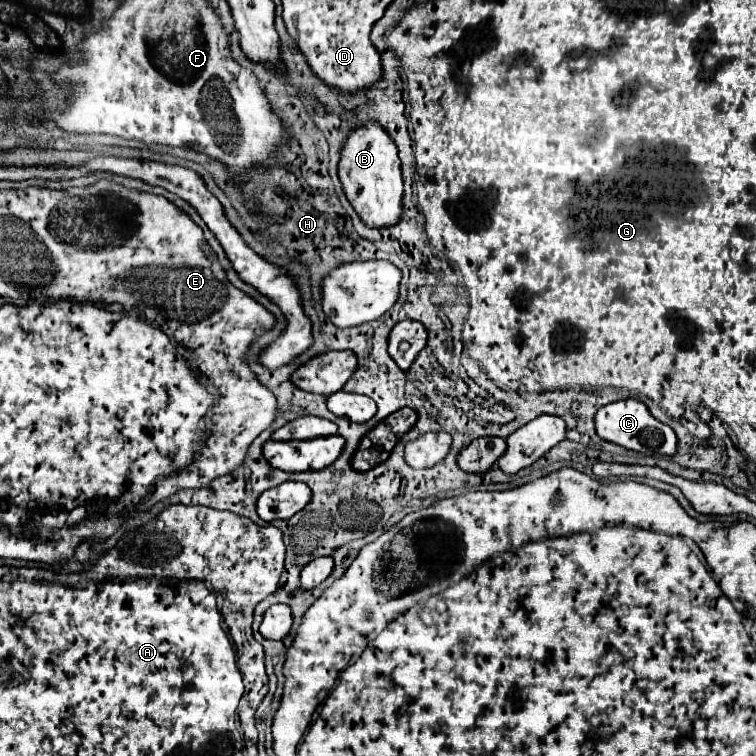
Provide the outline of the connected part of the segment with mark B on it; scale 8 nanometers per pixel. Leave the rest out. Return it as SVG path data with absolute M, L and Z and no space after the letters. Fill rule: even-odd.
M378 124L358 126L346 140L342 148L342 158L338 166L338 176L344 186L348 202L354 206L358 216L368 228L392 228L402 220L402 172L398 148L390 136Z

